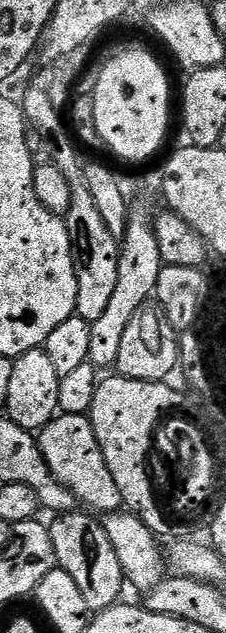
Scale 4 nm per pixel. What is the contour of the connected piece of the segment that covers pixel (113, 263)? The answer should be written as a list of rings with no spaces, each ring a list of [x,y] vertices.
[[[64,168],[65,177],[71,186],[71,206],[63,217],[67,226],[67,234],[71,238],[73,265],[75,266],[75,282],[77,283],[76,316],[87,323],[99,322],[99,318],[107,311],[111,303],[111,294],[115,294],[115,282],[119,282],[119,241],[107,230],[103,222],[103,214],[95,207],[95,198],[91,198],[91,190],[87,186],[84,175],[79,168]]]

